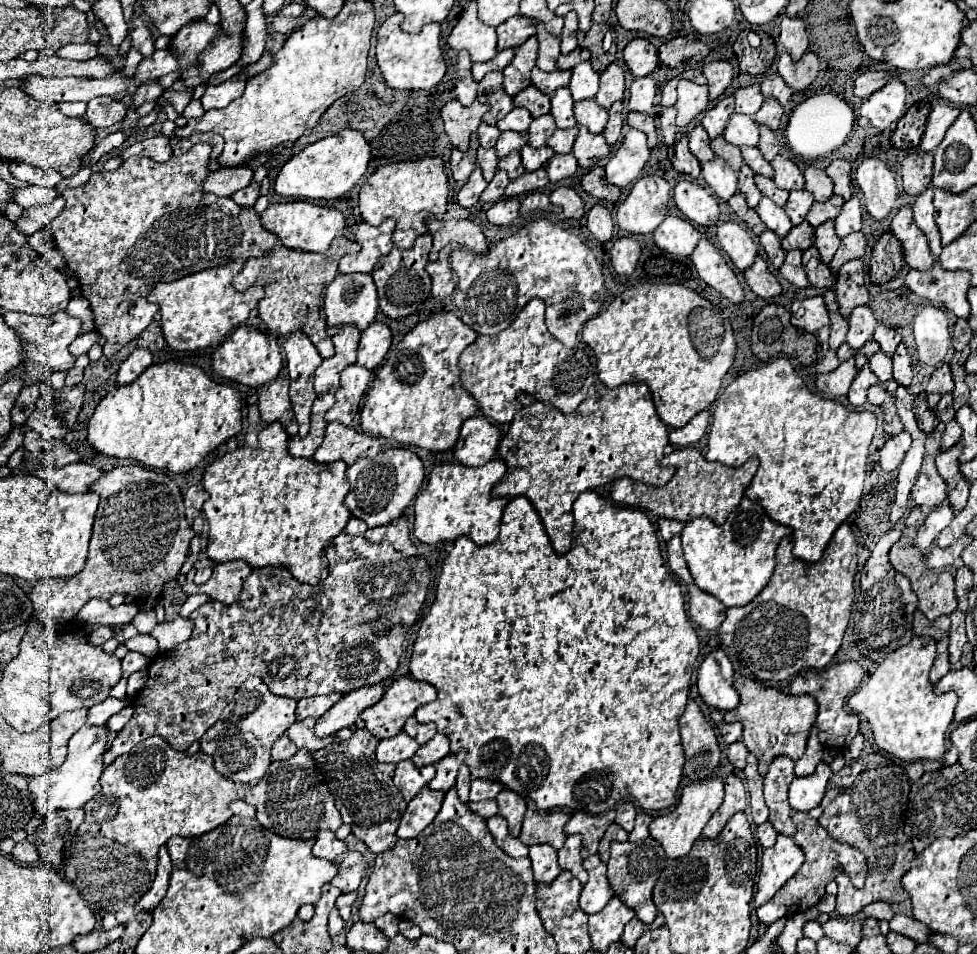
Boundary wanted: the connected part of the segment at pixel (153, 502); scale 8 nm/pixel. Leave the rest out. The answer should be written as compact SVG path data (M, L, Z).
M141 465L115 467L103 473L101 479L91 485L91 491L101 497L101 503L83 571L73 577L41 579L29 595L37 615L45 613L59 623L71 621L77 611L95 597L109 599L121 593L135 599L151 595L163 599L167 589L163 585L177 579L189 551L189 541L195 537L191 521L183 511L181 491L165 473Z

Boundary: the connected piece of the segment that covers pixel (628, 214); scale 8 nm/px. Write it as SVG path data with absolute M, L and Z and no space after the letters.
M657 175L635 181L627 199L617 207L617 225L627 233L651 233L665 217L671 185Z

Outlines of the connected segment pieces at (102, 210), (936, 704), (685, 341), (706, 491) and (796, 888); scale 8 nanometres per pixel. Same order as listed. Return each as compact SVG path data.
M197 143L193 145L187 153L179 155L179 157L171 157L169 161L165 163L157 163L157 161L149 161L147 157L129 157L127 161L123 161L123 165L115 171L103 171L103 173L91 173L89 181L81 187L75 187L75 189L65 189L63 191L63 199L65 199L65 209L47 225L46 229L51 236L54 247L58 251L61 251L65 263L67 263L67 269L77 277L77 281L81 283L81 295L89 301L91 305L91 311L93 311L93 321L95 321L95 329L99 335L103 335L107 339L107 343L103 345L103 353L107 357L111 357L113 353L117 353L127 341L135 339L151 321L154 320L154 316L159 311L159 305L151 303L147 300L149 291L153 289L153 285L161 283L161 281L175 281L175 279L181 279L185 275L191 275L191 273L197 273L197 271L203 271L203 269L209 269L209 267L219 267L219 265L225 265L225 263L231 263L231 261L237 261L237 259L249 259L249 257L261 257L263 253L271 251L273 247L277 247L277 235L269 233L263 225L261 225L261 219L259 215L255 213L255 209L241 209L241 205L235 205L235 201L231 197L217 197L213 193L205 193L201 189L201 183L205 179L205 175L209 173L209 169L205 167L207 161L209 161L209 153L211 153L211 145L209 143Z
M913 637L911 643L891 651L877 671L869 677L867 683L859 685L859 689L849 697L847 705L860 719L859 731L863 723L873 729L873 737L879 749L903 759L903 761L917 761L917 759L941 759L945 753L945 733L953 721L953 709L957 705L957 693L947 691L937 695L929 681L929 669L935 659L935 641L931 637Z
M637 283L637 285L629 287L629 289L625 289L619 297L613 299L613 303L605 311L601 311L597 317L593 317L593 319L589 319L585 323L583 341L593 349L595 357L597 357L597 373L599 373L599 379L607 387L617 387L621 383L635 383L635 381L647 383L649 389L651 389L651 395L655 399L655 409L657 409L659 417L663 419L663 423L669 425L669 427L683 427L693 415L697 415L699 411L711 407L711 403L717 399L717 393L721 389L721 379L725 377L725 373L729 371L729 367L733 365L733 359L735 359L735 335L733 335L733 329L731 329L729 319L711 301L707 301L705 297L701 297L699 293L695 293L693 289L687 289L683 285L649 285L649 283Z
M693 447L675 449L671 453L671 463L677 467L677 473L665 487L653 487L653 485L645 485L641 481L633 481L629 477L621 477L621 479L613 481L611 499L619 505L645 509L659 517L667 517L667 519L675 519L675 521L683 521L683 523L687 523L695 517L707 517L713 523L723 525L725 519L729 517L729 513L741 503L745 489L749 487L753 475L757 473L757 467L759 467L757 459L747 459L739 467L725 467L721 463L711 463Z
M793 813L793 823L797 827L797 833L795 833L795 843L803 849L805 853L805 863L801 865L801 869L775 893L775 897L771 901L767 901L765 905L761 905L757 909L757 917L761 921L765 921L767 925L773 923L775 919L781 919L781 917L787 917L787 915L793 915L793 913L799 913L799 911L807 911L809 907L813 907L815 903L819 903L819 899L825 895L825 883L833 879L833 869L839 865L851 879L851 883L855 887L863 887L865 883L865 877L867 877L867 859L861 851L845 845L845 843L839 843L839 841L833 841L829 837L829 833L819 825L817 819L809 817L807 813Z

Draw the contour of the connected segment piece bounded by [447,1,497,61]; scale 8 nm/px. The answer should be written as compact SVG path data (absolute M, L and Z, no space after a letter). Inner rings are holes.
M471 1L463 11L461 19L447 37L449 47L467 49L473 61L489 61L497 53L497 35L495 27L485 25L477 17L477 1Z

